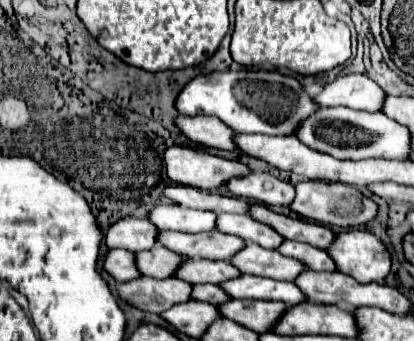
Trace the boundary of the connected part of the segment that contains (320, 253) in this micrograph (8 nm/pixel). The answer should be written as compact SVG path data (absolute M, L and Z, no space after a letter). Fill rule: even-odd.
M285 240L283 246L277 248L283 256L291 256L297 260L303 260L303 264L307 264L307 268L311 270L327 270L333 272L337 270L335 262L331 260L331 256L327 254L327 250L319 250L311 244L303 244L303 242L295 242L295 240Z

